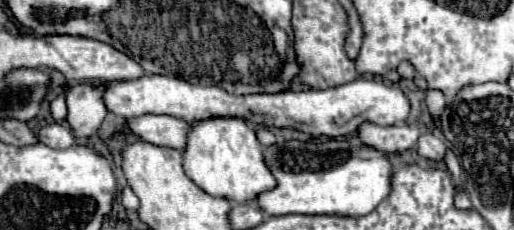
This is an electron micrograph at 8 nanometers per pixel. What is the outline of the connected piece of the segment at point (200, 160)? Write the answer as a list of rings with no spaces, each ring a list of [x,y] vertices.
[[[210,118],[194,122],[186,136],[182,156],[186,176],[212,196],[244,202],[254,200],[260,192],[276,186],[274,176],[264,166],[262,146],[258,144],[256,134],[242,118]]]

